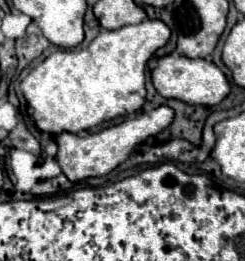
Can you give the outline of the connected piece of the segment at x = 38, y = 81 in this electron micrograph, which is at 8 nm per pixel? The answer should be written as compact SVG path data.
M143 20L133 26L123 26L119 30L101 30L99 36L83 49L60 50L53 52L44 60L37 59L31 65L27 78L21 82L21 92L27 100L27 113L32 114L39 130L47 134L61 134L61 132L81 132L89 130L101 122L135 114L145 104L145 66L149 58L167 44L171 32L165 22L161 20Z

